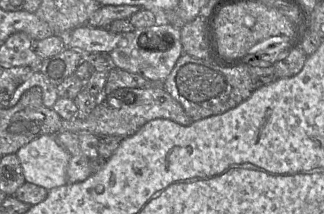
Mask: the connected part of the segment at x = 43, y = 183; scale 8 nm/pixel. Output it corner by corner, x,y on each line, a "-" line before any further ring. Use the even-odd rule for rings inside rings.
56,135
40,136
21,147
16,155
25,182
47,191
68,183
66,172
72,156
57,143

